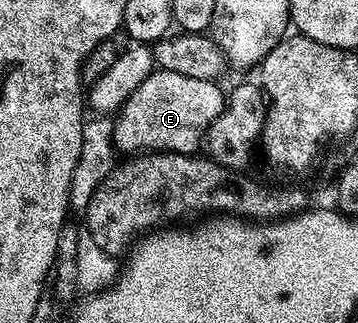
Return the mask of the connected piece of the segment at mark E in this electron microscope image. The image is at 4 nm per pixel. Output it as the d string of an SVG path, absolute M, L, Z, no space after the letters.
M151 71L114 117L114 147L123 154L194 153L194 148L204 143L211 123L226 107L226 93L215 83L214 79Z

